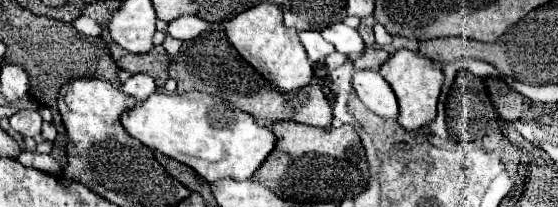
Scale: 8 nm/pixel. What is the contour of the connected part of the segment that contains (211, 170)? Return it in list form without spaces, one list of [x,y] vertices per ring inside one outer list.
[[[157,90],[147,100],[137,102],[131,110],[123,112],[121,124],[133,138],[191,166],[207,182],[221,178],[251,178],[275,146],[275,134],[269,128],[257,126],[247,112],[223,102],[223,98],[203,92],[167,94]]]

